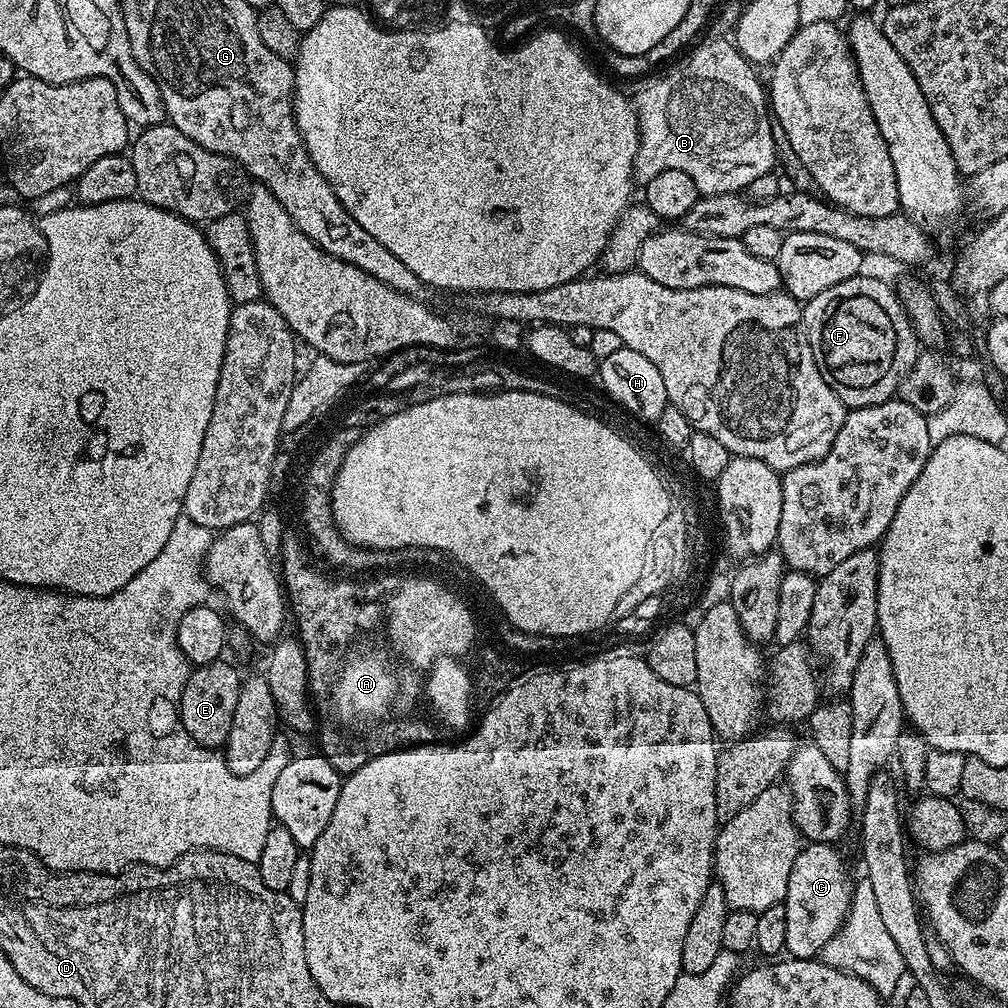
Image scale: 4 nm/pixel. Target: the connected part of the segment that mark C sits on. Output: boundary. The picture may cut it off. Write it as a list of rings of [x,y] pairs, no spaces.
[[[805,843],[790,869],[790,886],[786,890],[786,946],[784,952],[792,958],[816,958],[844,927],[848,908],[852,905],[853,877],[848,877],[848,864],[830,844]]]

